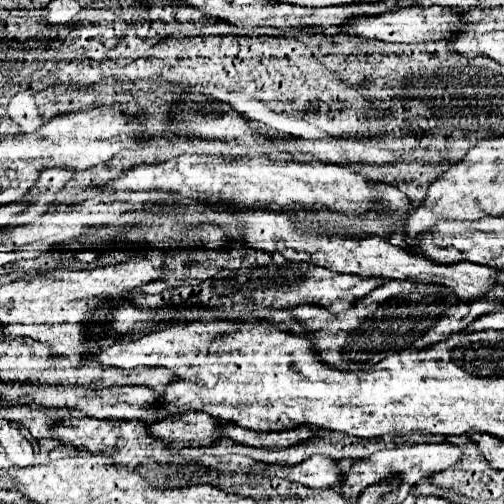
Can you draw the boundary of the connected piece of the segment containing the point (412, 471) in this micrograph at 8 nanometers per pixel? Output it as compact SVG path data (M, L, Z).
M435 442L435 444L401 444L397 448L387 448L387 450L381 450L381 452L375 452L371 454L369 458L365 460L355 460L349 470L345 472L345 480L343 480L343 494L347 488L357 488L357 494L369 486L369 484L375 484L375 482L381 482L381 480L387 480L389 476L393 474L401 474L403 476L403 482L407 482L409 486L413 484L419 484L421 480L457 464L457 460L461 460L461 446L457 444L449 444L449 442Z

